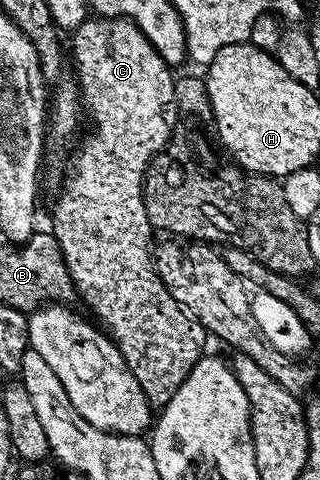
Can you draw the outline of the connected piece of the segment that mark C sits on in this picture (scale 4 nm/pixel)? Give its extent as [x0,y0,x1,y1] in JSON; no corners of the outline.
[51,17,207,409]

